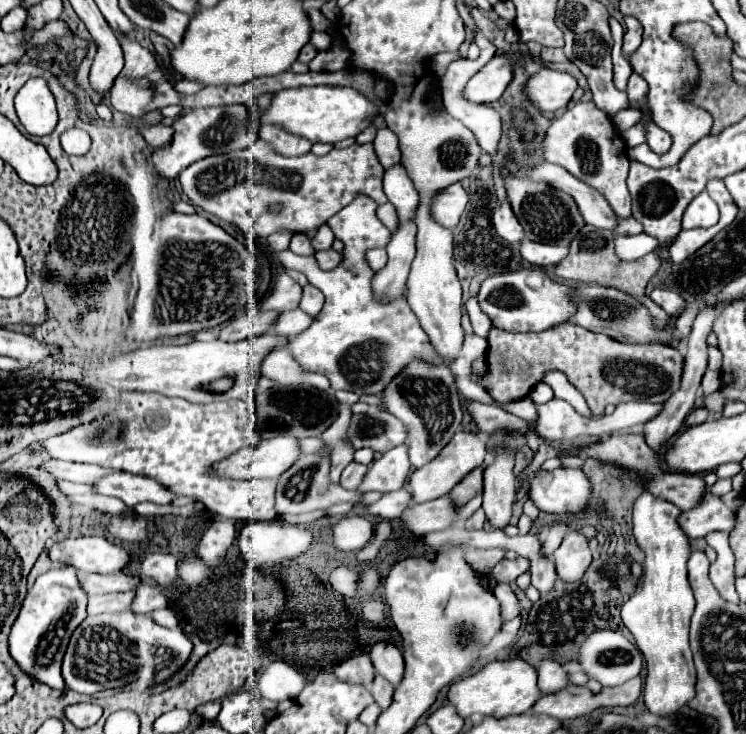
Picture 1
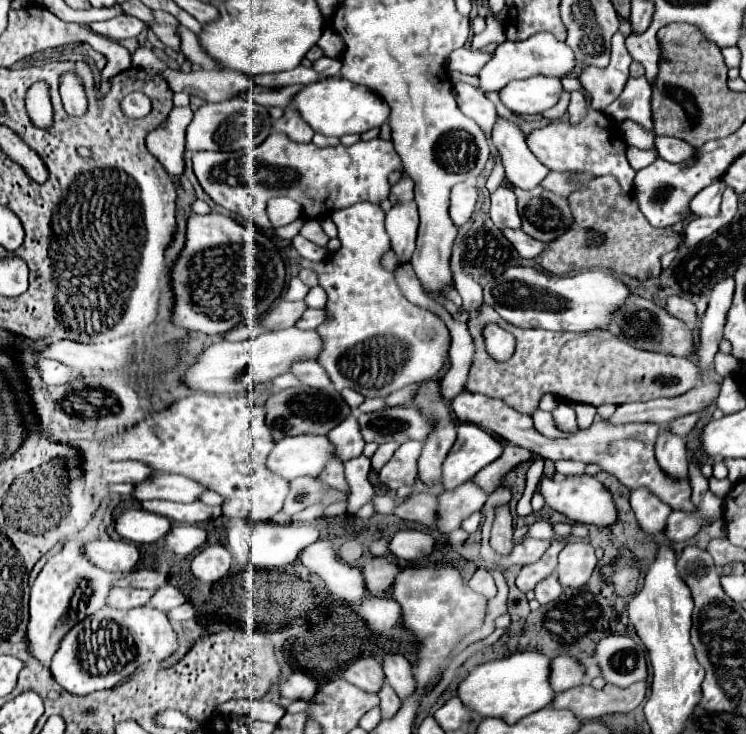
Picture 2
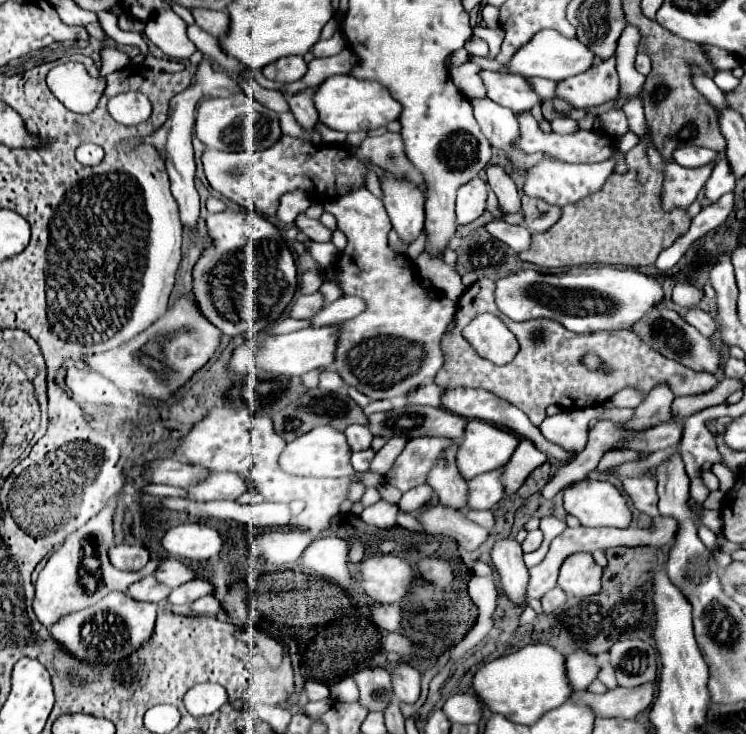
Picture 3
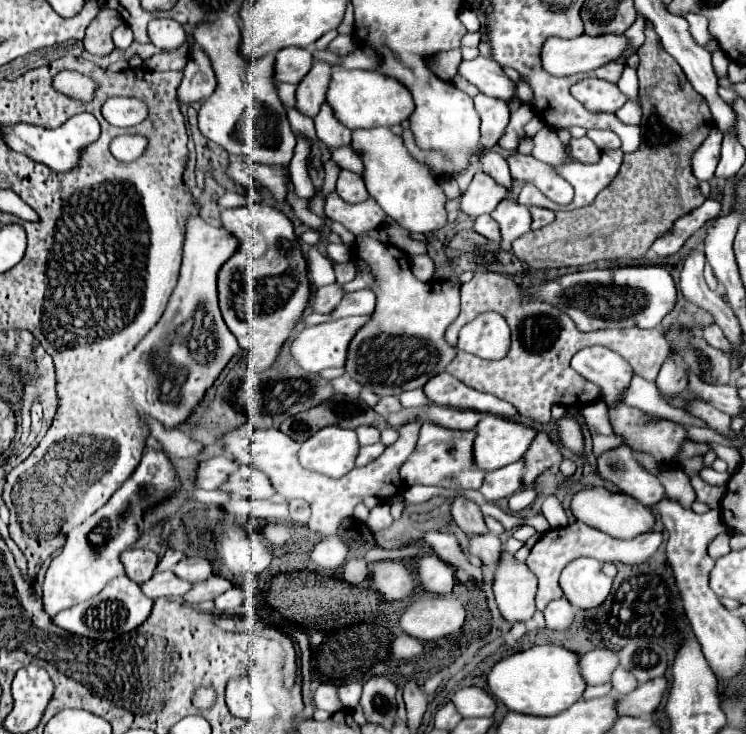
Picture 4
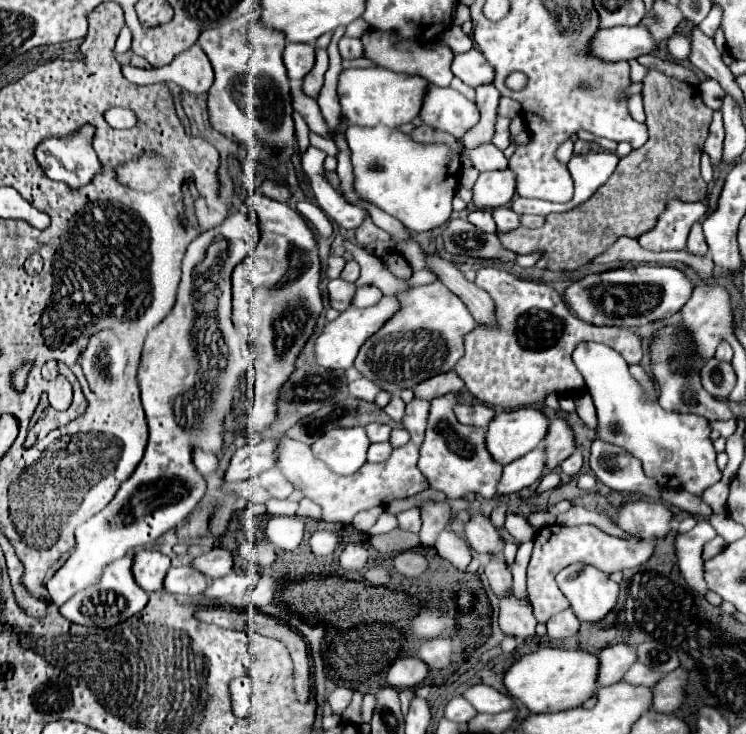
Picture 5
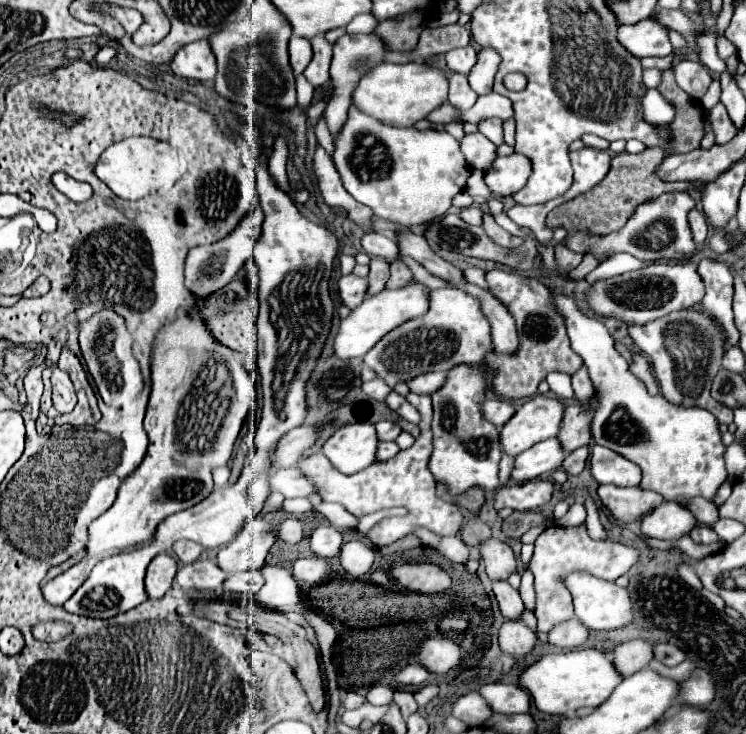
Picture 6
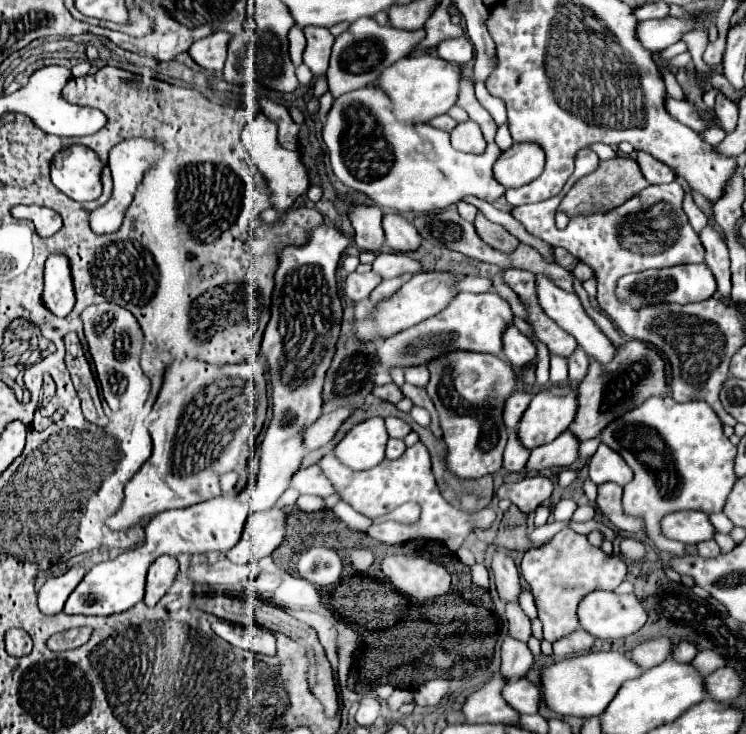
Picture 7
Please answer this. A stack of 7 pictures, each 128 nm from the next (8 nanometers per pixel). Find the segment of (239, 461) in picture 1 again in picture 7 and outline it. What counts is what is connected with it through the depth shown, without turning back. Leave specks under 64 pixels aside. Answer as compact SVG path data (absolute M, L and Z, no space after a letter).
M372 418L354 426L334 448L334 454L352 470L370 470L386 458L386 442L388 432L384 418Z

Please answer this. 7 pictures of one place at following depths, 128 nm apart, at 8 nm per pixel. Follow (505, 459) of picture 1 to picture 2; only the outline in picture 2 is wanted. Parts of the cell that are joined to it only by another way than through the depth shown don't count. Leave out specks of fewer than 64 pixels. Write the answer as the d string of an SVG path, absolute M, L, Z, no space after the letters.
M500 506L496 510L496 520L492 526L492 536L490 536L490 546L498 556L506 556L514 550L514 536L512 536L512 514L508 506Z

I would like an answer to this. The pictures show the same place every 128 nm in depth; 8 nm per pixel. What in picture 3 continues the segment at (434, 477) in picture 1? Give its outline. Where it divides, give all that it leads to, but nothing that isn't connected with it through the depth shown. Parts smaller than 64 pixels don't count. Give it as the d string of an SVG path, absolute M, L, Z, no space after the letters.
M468 420L456 456L460 474L466 480L472 480L478 474L506 466L518 444L520 436L510 430L502 430L484 420Z

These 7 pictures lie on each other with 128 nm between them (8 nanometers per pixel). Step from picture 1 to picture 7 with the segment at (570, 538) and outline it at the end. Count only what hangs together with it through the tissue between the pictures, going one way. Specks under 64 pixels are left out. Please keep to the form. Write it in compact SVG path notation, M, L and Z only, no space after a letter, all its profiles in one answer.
M590 592L578 608L580 626L594 638L618 640L638 632L646 612L634 594Z

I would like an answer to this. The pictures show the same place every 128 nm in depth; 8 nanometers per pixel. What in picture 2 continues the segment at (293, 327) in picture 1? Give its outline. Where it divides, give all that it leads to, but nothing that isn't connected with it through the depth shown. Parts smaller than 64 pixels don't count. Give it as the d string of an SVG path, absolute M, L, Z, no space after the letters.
M308 308L296 326L302 328L302 330L314 330L314 328L318 328L324 320L326 320L326 310Z

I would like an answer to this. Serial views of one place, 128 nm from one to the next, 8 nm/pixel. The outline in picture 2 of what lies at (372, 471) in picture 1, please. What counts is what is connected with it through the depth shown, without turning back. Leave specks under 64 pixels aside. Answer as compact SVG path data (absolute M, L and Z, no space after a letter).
M406 442L402 444L394 456L390 458L390 462L378 472L380 480L390 488L390 490L398 490L402 486L412 486L418 474L416 462L418 456L422 452L422 442Z

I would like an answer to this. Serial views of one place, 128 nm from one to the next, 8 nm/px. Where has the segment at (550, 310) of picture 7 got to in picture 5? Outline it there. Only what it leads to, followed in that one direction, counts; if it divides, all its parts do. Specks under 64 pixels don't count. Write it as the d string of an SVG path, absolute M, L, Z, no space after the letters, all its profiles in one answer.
M580 342L572 358L594 400L598 414L596 436L602 442L632 452L632 456L642 462L646 476L662 488L684 488L700 496L722 478L716 466L716 450L710 440L710 420L698 414L668 412L658 400L648 400L642 386L628 372L626 360L606 344Z

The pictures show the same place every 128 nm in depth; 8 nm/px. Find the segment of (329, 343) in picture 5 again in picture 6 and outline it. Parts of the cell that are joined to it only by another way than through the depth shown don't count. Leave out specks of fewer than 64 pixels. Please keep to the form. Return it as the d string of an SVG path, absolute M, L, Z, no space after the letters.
M408 284L396 290L382 290L374 296L368 296L358 308L352 310L348 318L342 320L338 336L334 340L334 354L342 360L364 356L382 336L394 330L398 324L404 324L412 318L418 318L428 312L428 286L424 284Z

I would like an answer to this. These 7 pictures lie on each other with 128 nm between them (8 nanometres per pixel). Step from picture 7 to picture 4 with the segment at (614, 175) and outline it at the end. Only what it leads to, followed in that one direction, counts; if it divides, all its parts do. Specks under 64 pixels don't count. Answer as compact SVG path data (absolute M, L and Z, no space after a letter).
M646 24L646 42L638 48L640 66L638 66L638 80L640 80L640 104L644 110L642 120L642 144L636 152L624 154L624 162L610 182L590 206L572 210L572 212L556 212L556 220L536 232L526 232L518 240L512 242L512 252L516 258L526 262L532 268L546 270L546 268L572 268L572 266L586 266L598 260L616 260L616 258L644 258L652 246L656 236L664 234L672 220L690 212L690 208L700 206L706 196L700 192L700 182L692 174L692 154L708 136L708 104L706 100L694 92L692 84L686 80L682 68L660 48L660 40L652 28Z

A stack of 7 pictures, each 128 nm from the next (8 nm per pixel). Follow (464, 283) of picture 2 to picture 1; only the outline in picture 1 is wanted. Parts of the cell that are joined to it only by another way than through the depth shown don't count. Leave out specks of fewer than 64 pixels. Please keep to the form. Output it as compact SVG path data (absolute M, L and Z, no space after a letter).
M466 296L466 308L468 308L468 314L470 314L470 322L472 322L472 330L478 334L478 336L486 336L486 332L490 330L492 322L488 320L488 316L480 310L478 306L478 298L476 296Z

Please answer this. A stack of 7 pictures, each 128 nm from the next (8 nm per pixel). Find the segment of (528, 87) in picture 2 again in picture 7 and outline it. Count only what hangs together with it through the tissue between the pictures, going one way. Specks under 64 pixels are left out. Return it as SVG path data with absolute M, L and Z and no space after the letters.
M460 36L460 38L450 38L450 40L444 40L436 46L436 52L440 58L448 60L448 62L458 62L458 64L466 64L470 58L472 58L472 42L466 38L466 36Z

